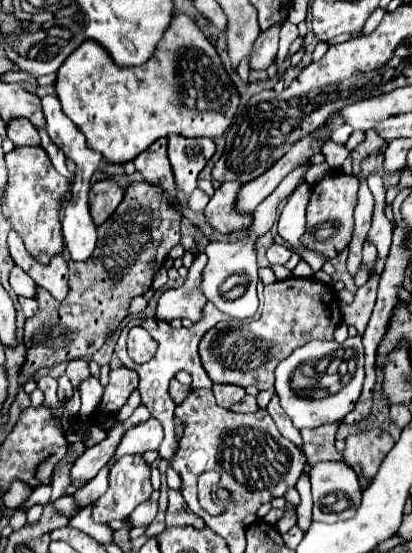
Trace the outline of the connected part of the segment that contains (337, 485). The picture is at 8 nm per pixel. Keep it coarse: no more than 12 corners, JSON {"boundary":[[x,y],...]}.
{"boundary":[[346,463],[310,471],[314,521],[350,519],[360,485]]}

